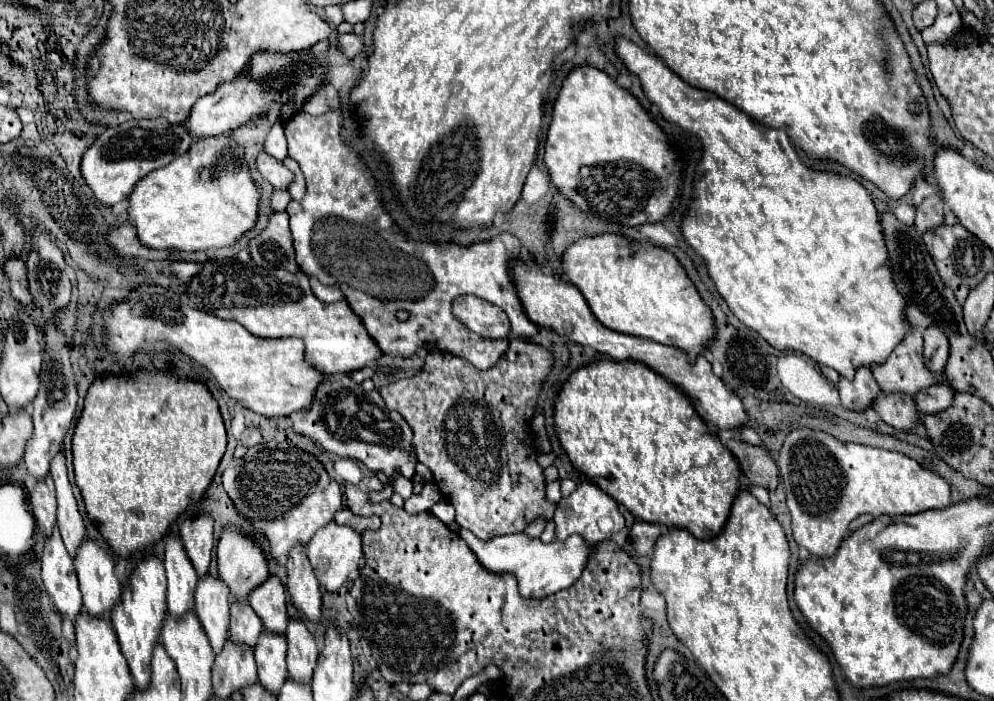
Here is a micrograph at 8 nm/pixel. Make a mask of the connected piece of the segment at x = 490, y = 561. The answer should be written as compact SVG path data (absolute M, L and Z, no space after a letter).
M461 528L461 538L469 544L469 548L479 556L479 562L489 572L515 572L519 580L519 592L525 598L543 598L547 594L555 594L559 590L569 588L573 582L581 578L581 572L587 566L587 558L591 558L593 548L597 544L585 542L581 536L571 536L565 542L541 542L539 538L531 538L527 534L507 534L507 536L495 536L487 542L479 540L473 532Z

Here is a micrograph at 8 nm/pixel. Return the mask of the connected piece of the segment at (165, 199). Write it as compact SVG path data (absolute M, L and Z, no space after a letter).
M227 132L197 140L183 156L145 176L129 200L129 216L145 246L195 252L233 246L241 240L257 222L261 190L241 158L239 144Z

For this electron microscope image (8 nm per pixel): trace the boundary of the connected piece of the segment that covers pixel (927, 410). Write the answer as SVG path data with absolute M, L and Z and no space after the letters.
M937 384L935 388L925 388L923 392L919 392L919 396L915 396L915 400L923 414L935 414L935 412L941 412L951 406L955 392L957 390L949 384Z

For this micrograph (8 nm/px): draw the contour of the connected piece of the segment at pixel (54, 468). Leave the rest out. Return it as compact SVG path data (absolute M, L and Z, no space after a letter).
M59 452L51 460L51 478L57 488L57 526L61 530L61 536L63 536L63 542L65 542L69 554L75 556L75 550L83 542L85 526L83 526L83 518L77 508L77 500L73 496L69 478L67 478L63 452Z

